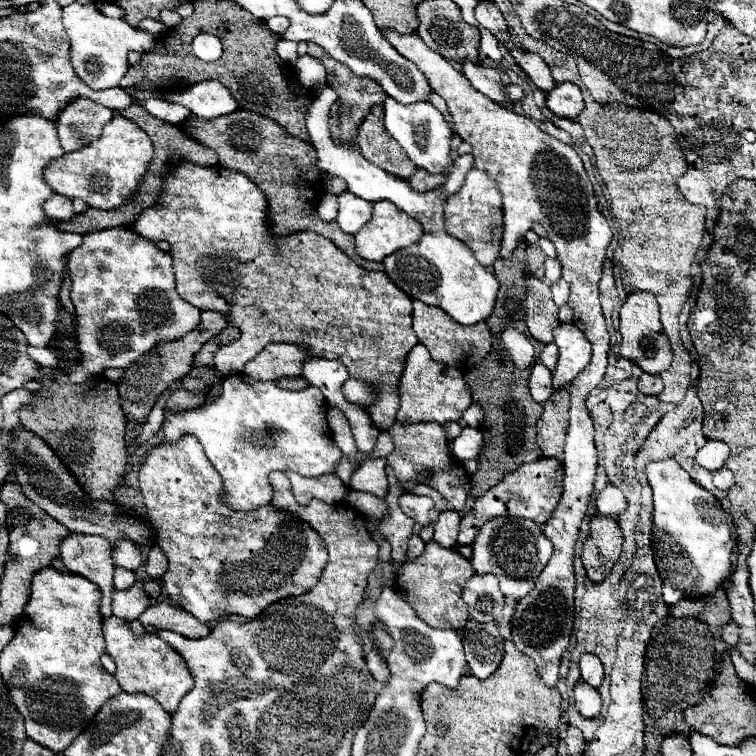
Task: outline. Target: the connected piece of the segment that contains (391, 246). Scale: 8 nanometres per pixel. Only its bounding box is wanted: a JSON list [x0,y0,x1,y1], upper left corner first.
[356,200,422,262]

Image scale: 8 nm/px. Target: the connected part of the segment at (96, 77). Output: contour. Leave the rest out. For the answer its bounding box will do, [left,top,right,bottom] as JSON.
[62,2,154,90]

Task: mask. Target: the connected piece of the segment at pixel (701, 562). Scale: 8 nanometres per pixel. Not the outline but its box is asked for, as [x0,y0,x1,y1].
[646,460,734,606]

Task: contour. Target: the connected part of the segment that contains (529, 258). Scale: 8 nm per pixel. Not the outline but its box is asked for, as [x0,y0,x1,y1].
[526,244,546,278]

